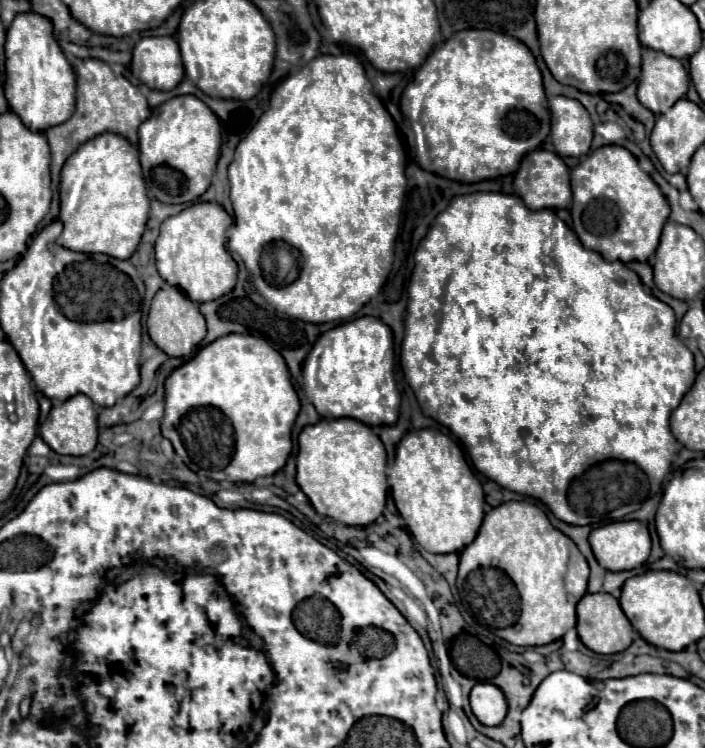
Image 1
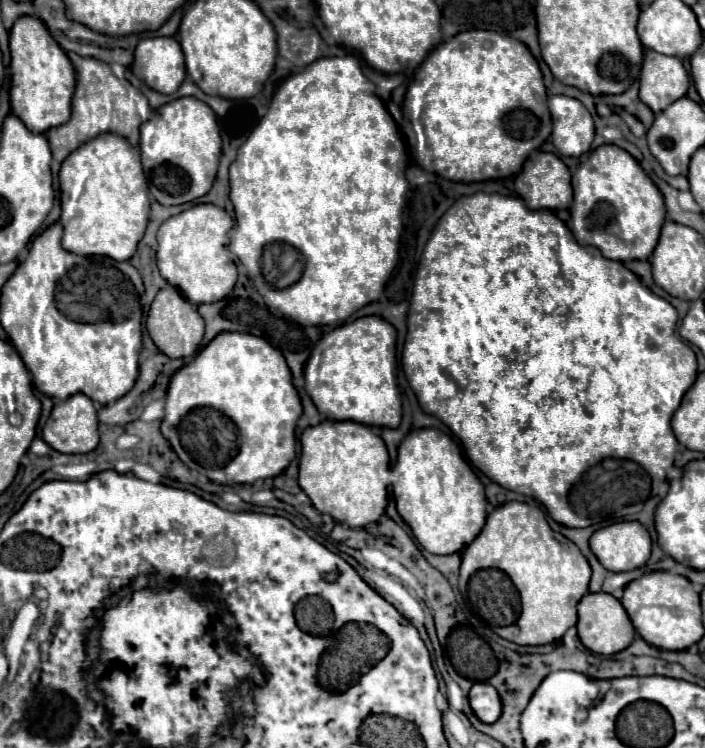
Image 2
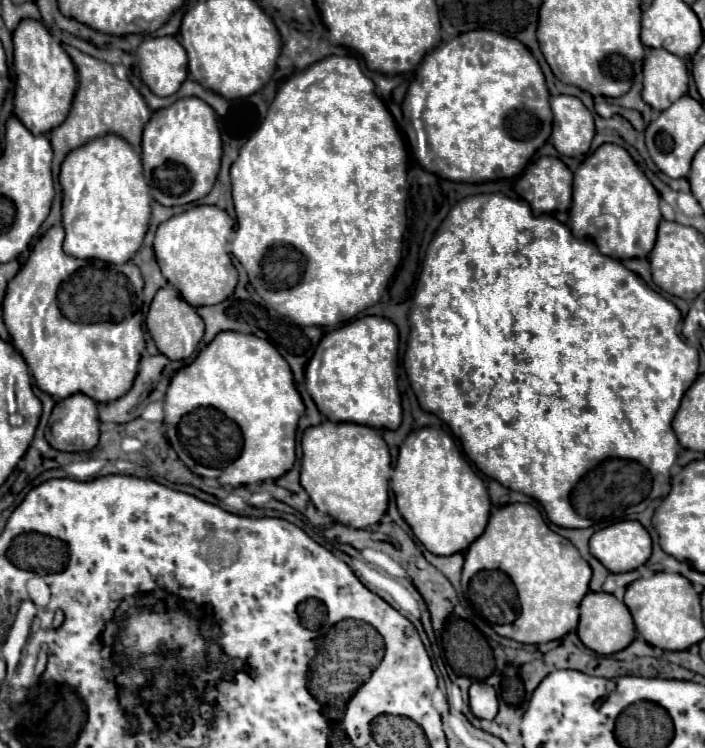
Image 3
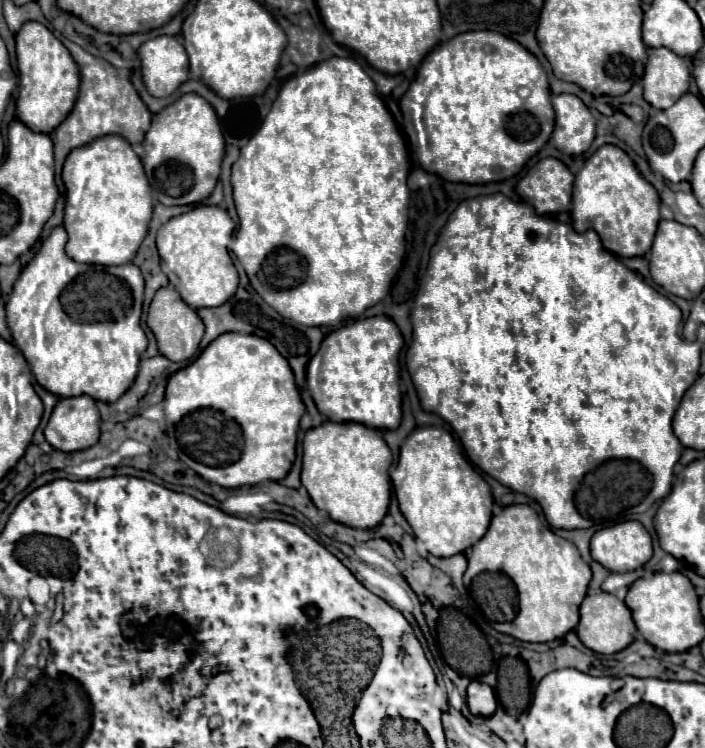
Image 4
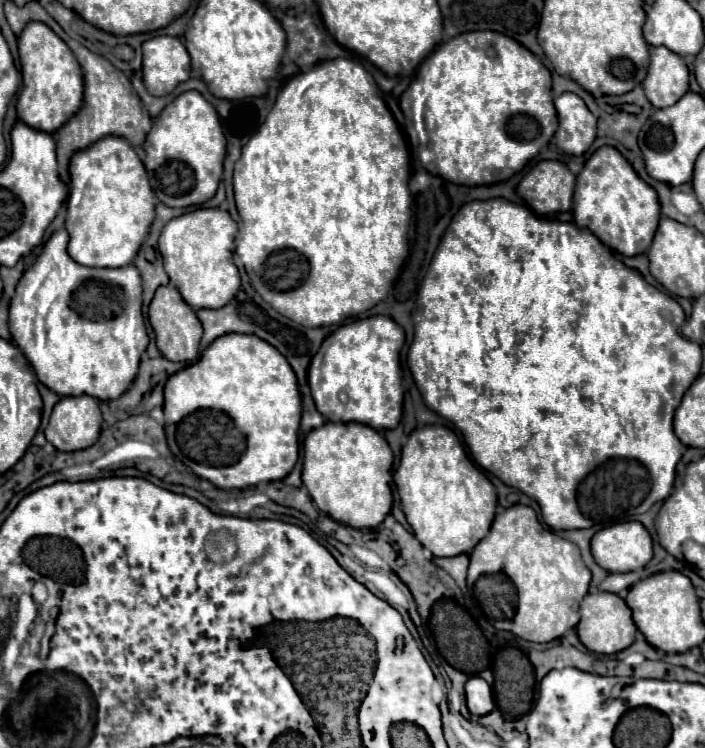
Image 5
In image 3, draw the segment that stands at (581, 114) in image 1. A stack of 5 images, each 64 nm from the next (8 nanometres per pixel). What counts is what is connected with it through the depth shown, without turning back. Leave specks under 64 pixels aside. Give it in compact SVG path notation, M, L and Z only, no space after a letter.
M552 96L552 144L564 156L582 156L594 138L594 118L576 96Z

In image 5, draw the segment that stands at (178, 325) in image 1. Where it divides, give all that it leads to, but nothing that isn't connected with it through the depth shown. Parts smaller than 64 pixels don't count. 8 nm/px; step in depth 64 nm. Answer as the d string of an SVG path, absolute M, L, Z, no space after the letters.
M160 286L154 294L154 300L148 310L148 320L156 334L158 350L164 358L172 362L192 362L198 358L198 346L202 338L202 324L196 312L184 302L180 292L174 286Z

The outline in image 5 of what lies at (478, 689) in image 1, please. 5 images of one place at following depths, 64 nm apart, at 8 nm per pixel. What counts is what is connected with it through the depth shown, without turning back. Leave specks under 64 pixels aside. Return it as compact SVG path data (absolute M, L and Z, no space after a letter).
M470 676L466 682L466 704L470 714L484 716L494 710L494 698L490 684L480 676Z

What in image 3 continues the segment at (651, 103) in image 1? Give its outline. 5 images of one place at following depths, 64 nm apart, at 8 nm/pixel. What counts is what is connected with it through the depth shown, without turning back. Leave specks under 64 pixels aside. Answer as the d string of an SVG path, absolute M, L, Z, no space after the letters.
M646 48L642 98L654 110L670 108L688 92L688 70L682 58L664 48Z

